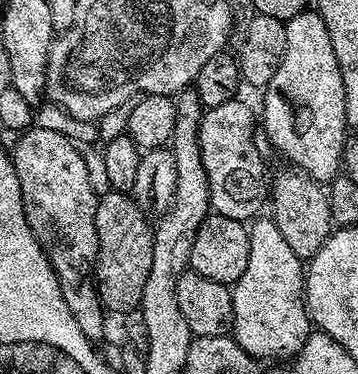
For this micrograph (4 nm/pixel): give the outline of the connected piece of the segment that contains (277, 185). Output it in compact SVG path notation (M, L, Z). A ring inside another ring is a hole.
M284 166L276 177L271 177L270 218L278 226L282 238L286 238L290 250L294 250L302 262L307 262L314 254L318 254L326 238L334 231L327 191L311 176L291 166Z

